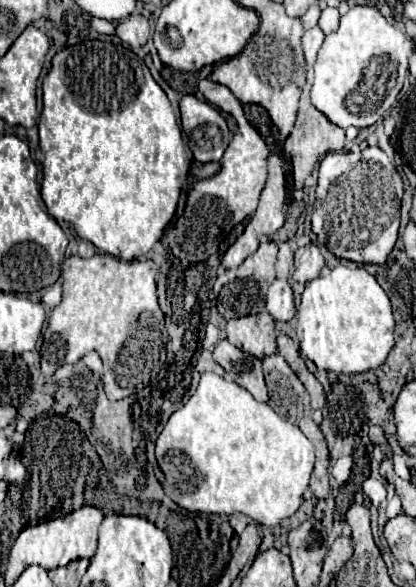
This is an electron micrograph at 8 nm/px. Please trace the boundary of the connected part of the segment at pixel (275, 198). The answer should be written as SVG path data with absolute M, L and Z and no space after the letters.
M272 154L268 158L268 180L260 194L260 204L244 228L244 234L234 242L232 252L228 250L228 258L234 260L232 264L238 264L254 252L260 244L260 236L270 236L285 223L284 207L286 205L287 192L283 170L283 160L280 155Z

